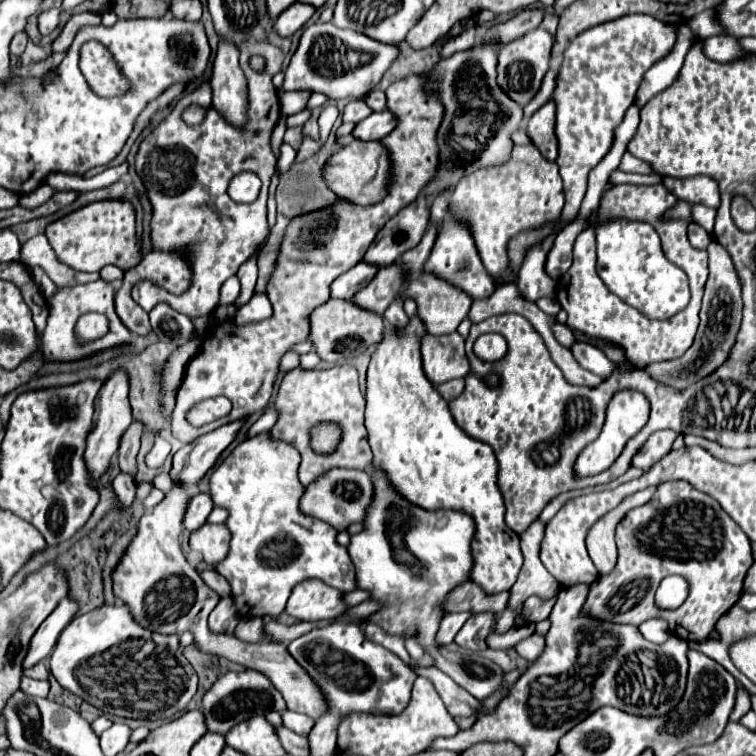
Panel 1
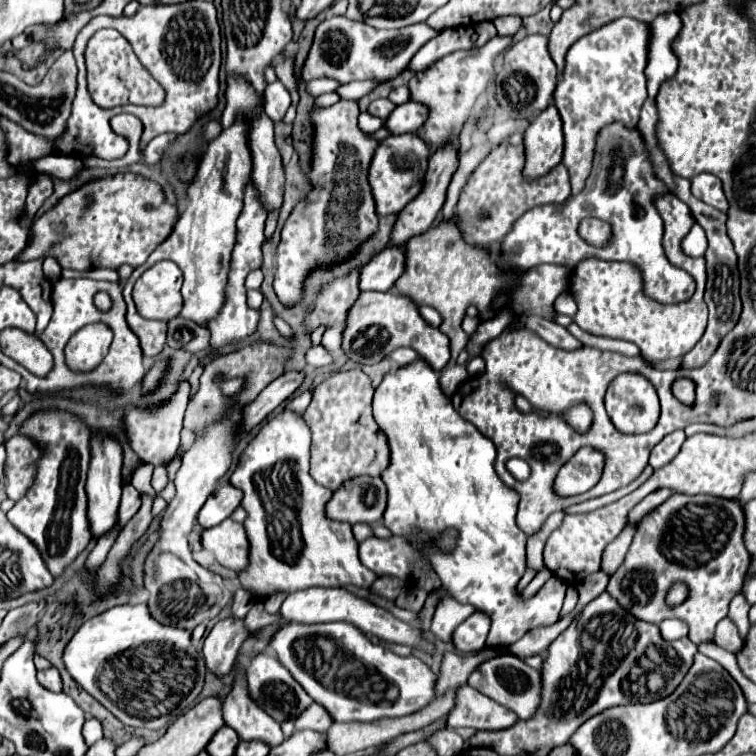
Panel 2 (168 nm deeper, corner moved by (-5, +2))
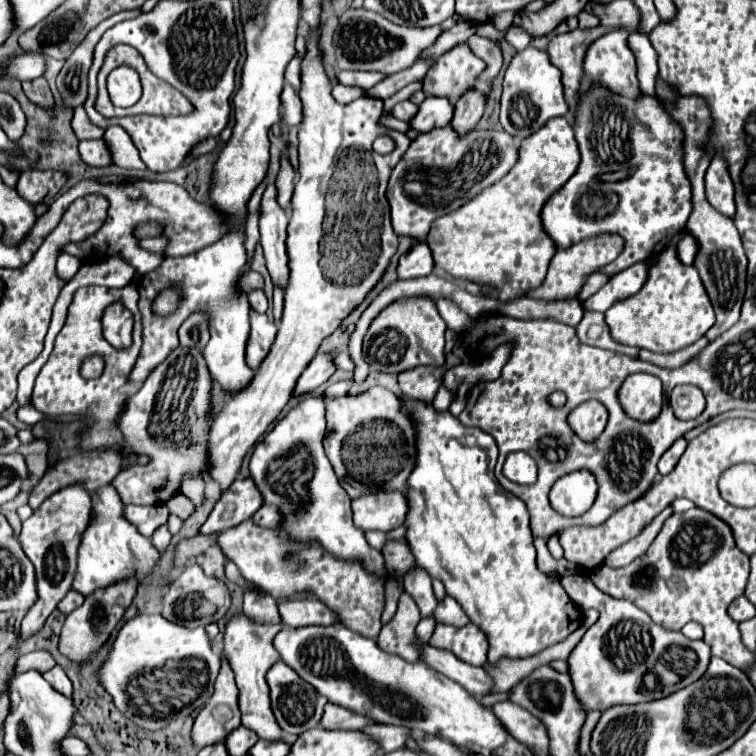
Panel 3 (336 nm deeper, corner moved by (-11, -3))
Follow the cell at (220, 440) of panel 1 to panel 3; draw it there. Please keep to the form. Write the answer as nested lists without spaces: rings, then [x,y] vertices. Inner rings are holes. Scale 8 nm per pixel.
[[[319,352],[311,364],[305,368],[305,372],[299,376],[297,386],[295,386],[295,396],[303,394],[303,392],[311,392],[319,386],[323,386],[335,372],[335,362],[333,362],[333,354],[329,352]]]

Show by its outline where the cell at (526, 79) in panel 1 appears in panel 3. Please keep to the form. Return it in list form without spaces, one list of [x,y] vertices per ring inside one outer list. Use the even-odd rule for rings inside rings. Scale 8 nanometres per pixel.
[[[533,46],[517,52],[511,60],[505,80],[503,80],[503,96],[501,96],[501,126],[505,132],[513,134],[517,140],[523,140],[545,126],[547,120],[565,116],[569,106],[563,98],[561,72],[549,62],[549,56]]]

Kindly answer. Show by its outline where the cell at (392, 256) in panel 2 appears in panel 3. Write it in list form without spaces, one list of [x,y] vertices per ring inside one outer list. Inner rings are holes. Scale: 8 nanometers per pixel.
[[[415,242],[413,248],[399,258],[399,266],[397,266],[397,274],[401,280],[427,276],[431,274],[431,270],[433,270],[433,258],[425,242]]]

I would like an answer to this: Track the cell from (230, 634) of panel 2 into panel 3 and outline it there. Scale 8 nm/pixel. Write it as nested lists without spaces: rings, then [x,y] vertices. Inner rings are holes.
[[[223,660],[221,672],[215,682],[215,694],[209,704],[199,712],[193,724],[193,742],[197,748],[225,740],[235,728],[241,726],[241,712],[237,702],[239,690],[235,686],[233,670]]]

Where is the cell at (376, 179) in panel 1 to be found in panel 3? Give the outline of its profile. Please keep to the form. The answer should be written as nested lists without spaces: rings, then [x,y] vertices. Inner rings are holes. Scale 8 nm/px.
[[[449,124],[443,128],[435,128],[431,132],[419,134],[401,158],[401,162],[395,166],[391,180],[389,180],[389,204],[391,204],[391,220],[393,230],[397,236],[409,236],[415,240],[425,240],[431,228],[431,222],[443,214],[455,212],[465,202],[473,200],[483,188],[495,184],[501,180],[517,162],[517,150],[513,146],[513,136],[507,132],[495,132],[495,130],[471,130],[467,136],[459,136]]]

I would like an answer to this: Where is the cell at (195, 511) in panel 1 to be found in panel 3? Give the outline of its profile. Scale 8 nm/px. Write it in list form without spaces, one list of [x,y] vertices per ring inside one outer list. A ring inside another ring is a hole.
[[[251,478],[235,480],[229,486],[221,500],[215,504],[207,522],[199,528],[201,534],[213,534],[227,528],[233,528],[245,520],[249,520],[263,504],[263,496],[259,494],[255,482]]]

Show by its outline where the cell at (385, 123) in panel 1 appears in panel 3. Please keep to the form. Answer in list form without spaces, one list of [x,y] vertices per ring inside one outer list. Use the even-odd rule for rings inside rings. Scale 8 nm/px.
[[[427,96],[423,104],[419,106],[417,116],[411,120],[411,128],[419,132],[429,132],[433,128],[447,126],[453,118],[453,104],[449,98],[437,98],[437,96]]]

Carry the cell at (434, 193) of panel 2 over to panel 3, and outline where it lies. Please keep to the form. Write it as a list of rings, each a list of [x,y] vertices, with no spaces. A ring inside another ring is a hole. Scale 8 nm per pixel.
[[[477,88],[467,90],[455,104],[455,114],[453,114],[451,126],[459,134],[467,134],[469,130],[473,130],[477,126],[483,112],[485,112],[485,94]]]

